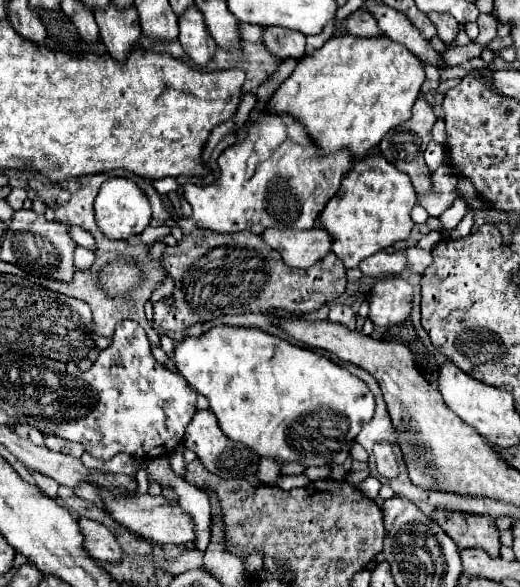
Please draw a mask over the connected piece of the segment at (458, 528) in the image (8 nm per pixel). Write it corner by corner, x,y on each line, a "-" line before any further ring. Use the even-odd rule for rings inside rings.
435,509
433,521
457,543
459,549
481,547
493,557
499,555
499,529
489,515
471,515
463,511

